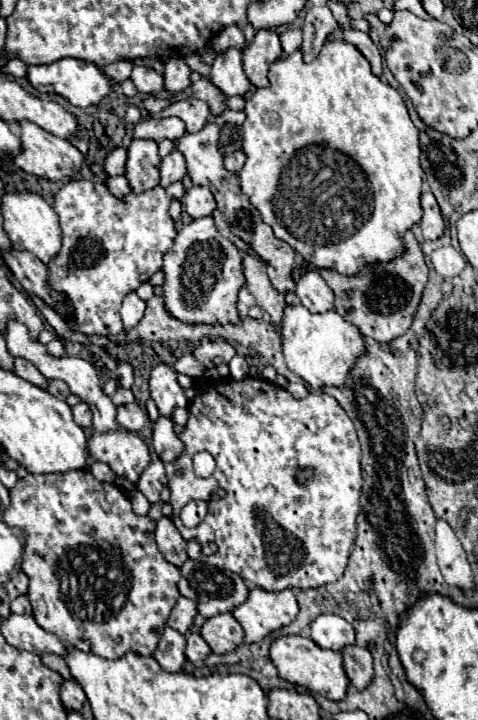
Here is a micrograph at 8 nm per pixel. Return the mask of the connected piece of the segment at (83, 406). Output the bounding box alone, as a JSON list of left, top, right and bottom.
[72,402,92,428]

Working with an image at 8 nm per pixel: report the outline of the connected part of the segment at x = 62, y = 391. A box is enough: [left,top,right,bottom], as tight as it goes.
[46,380,70,400]

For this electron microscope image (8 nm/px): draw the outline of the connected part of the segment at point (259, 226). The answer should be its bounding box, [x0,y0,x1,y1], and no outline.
[174,124,296,294]

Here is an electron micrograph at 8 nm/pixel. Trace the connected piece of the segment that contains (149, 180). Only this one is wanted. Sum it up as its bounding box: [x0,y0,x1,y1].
[126,140,160,194]

